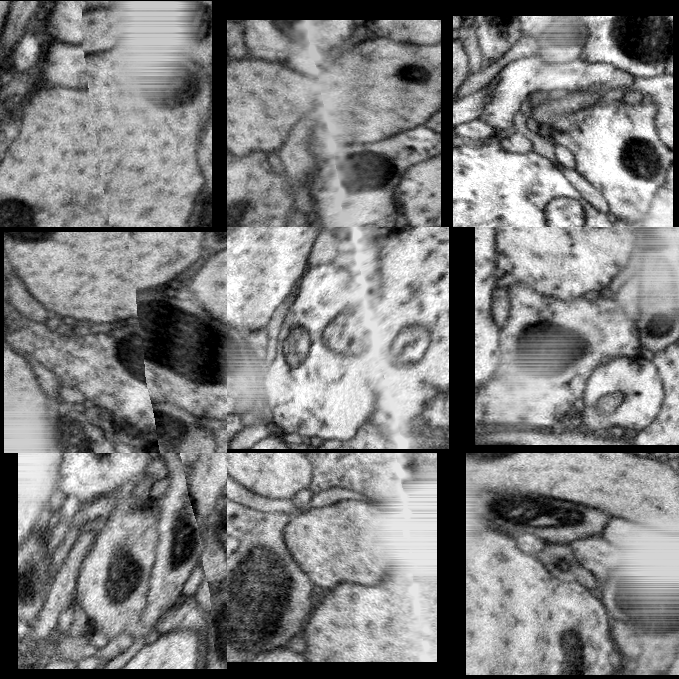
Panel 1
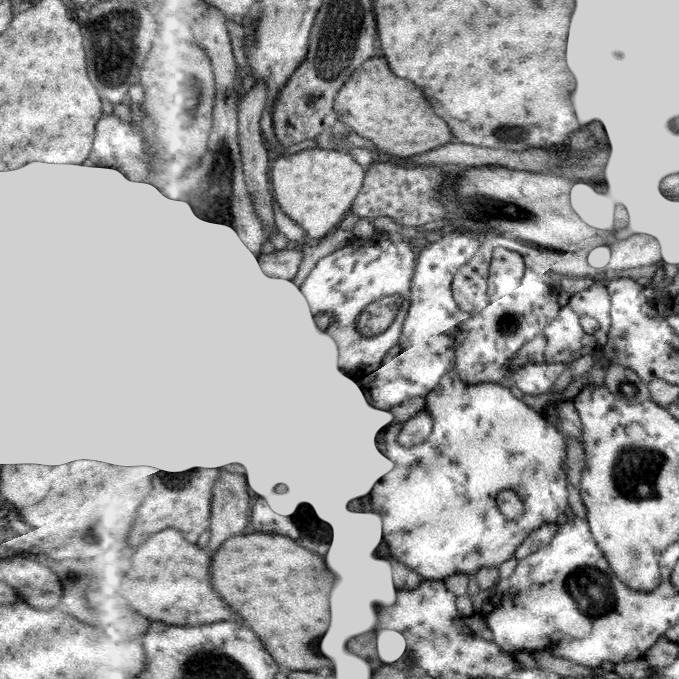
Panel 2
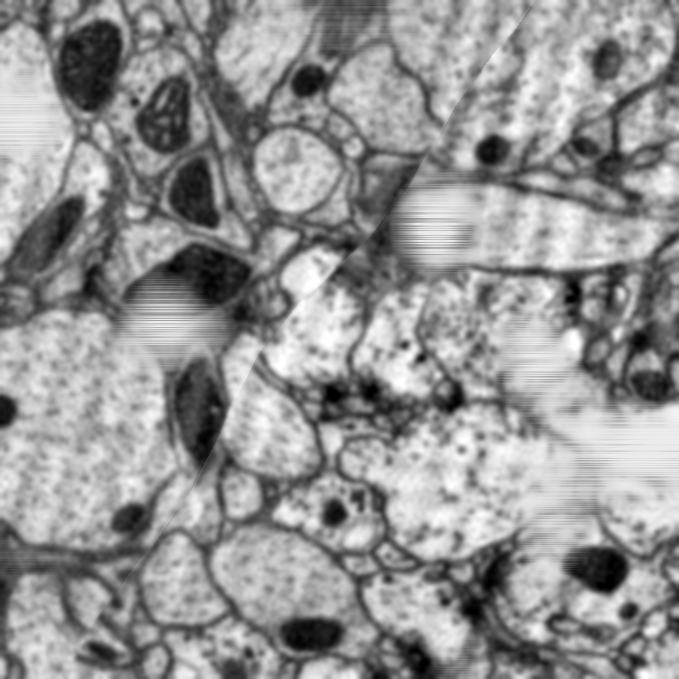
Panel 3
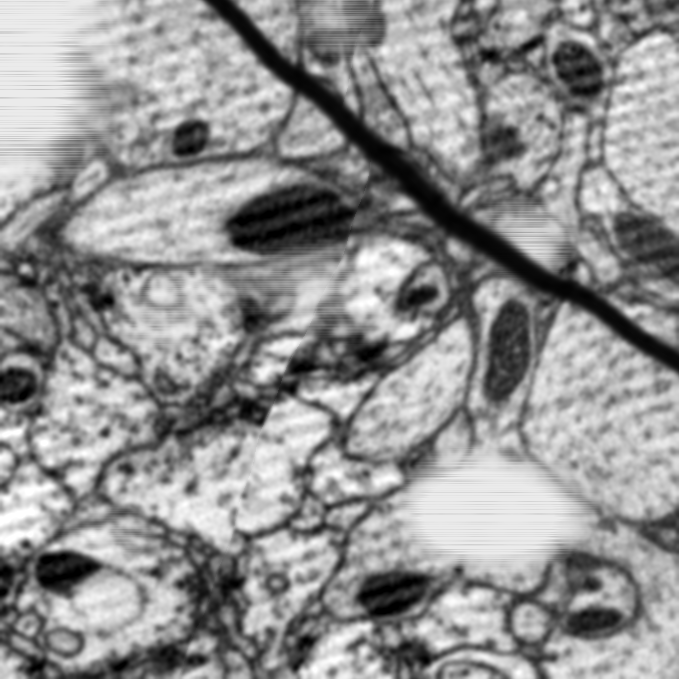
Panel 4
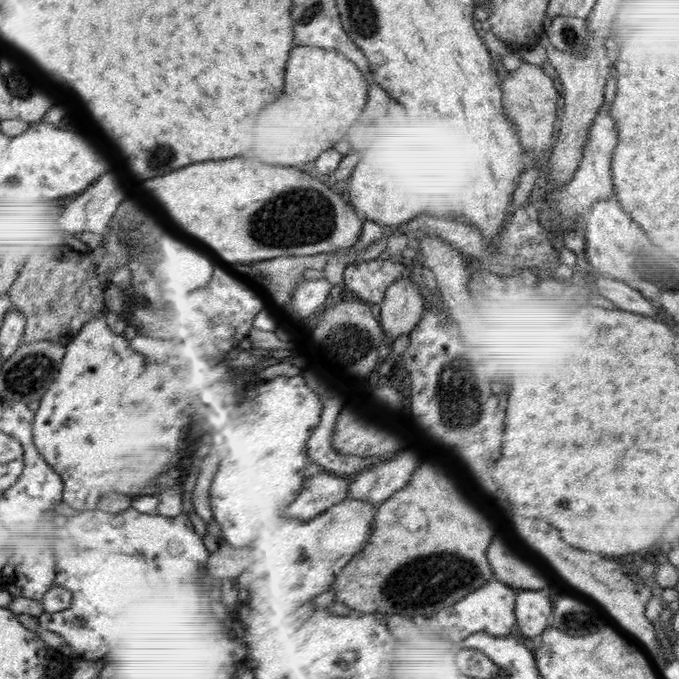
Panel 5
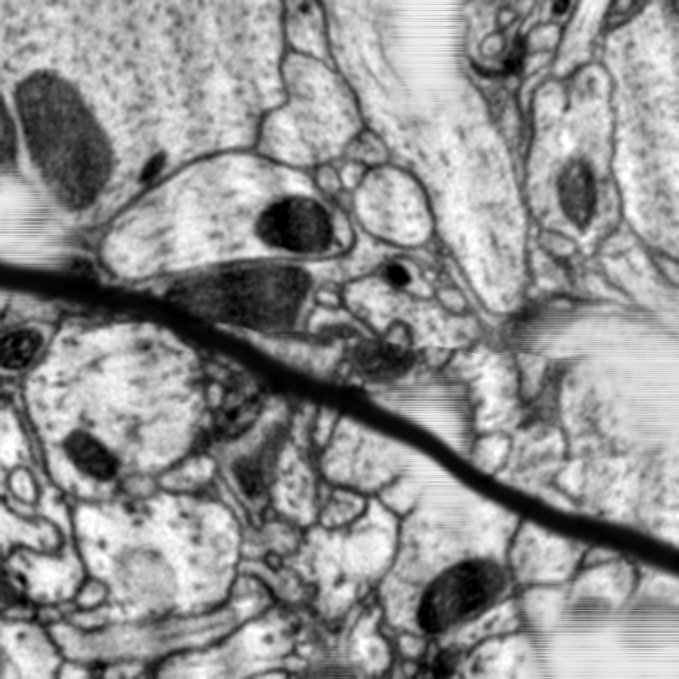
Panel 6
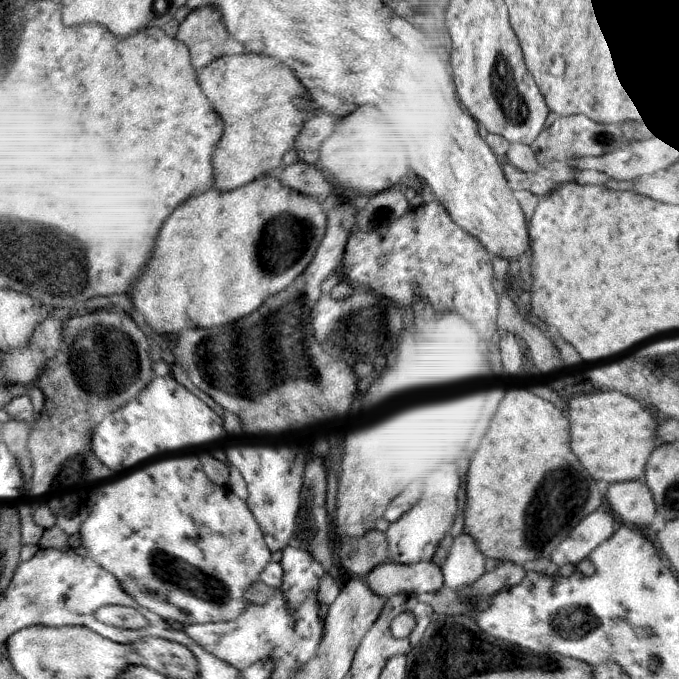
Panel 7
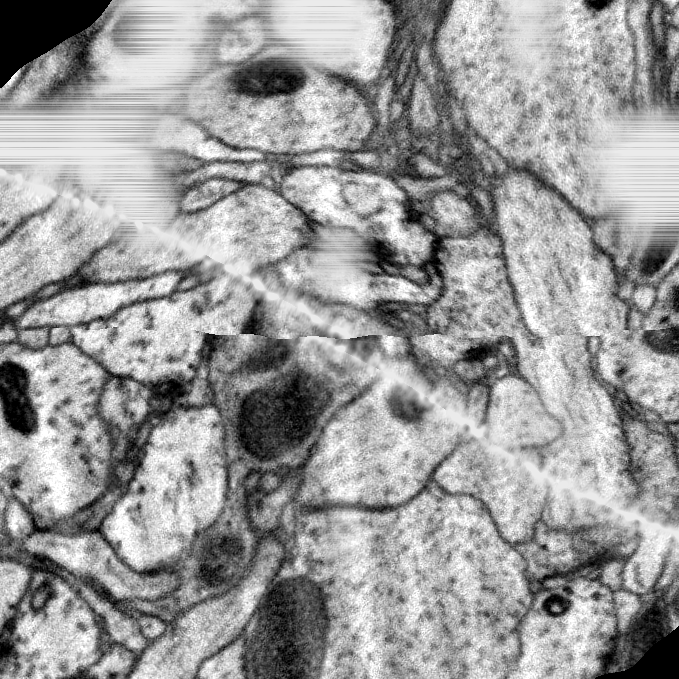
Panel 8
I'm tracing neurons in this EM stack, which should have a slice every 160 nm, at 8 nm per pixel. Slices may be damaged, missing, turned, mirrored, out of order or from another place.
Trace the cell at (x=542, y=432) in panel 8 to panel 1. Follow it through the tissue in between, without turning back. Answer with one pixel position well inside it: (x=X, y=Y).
(x=268, y=465)

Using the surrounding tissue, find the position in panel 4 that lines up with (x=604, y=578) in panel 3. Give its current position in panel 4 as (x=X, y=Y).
(x=68, y=587)

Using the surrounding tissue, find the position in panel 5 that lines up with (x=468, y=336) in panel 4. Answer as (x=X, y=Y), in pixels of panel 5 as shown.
(x=405, y=393)

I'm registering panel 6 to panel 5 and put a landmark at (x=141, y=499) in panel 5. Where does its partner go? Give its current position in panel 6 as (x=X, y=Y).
(x=157, y=470)

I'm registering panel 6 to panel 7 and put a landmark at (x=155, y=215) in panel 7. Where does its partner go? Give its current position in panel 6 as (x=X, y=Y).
(x=204, y=150)

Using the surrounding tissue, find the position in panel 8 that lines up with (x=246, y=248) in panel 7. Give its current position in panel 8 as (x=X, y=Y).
(x=386, y=438)

